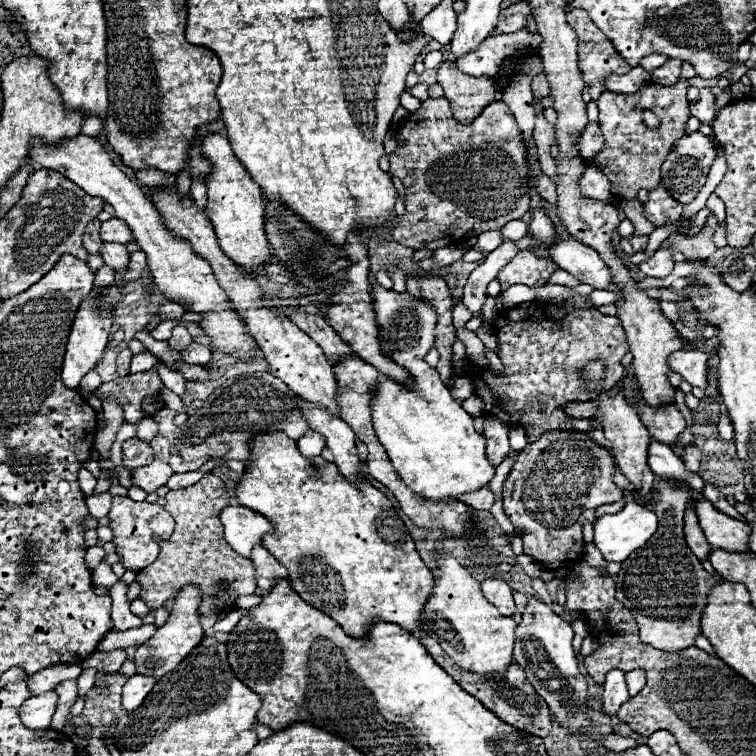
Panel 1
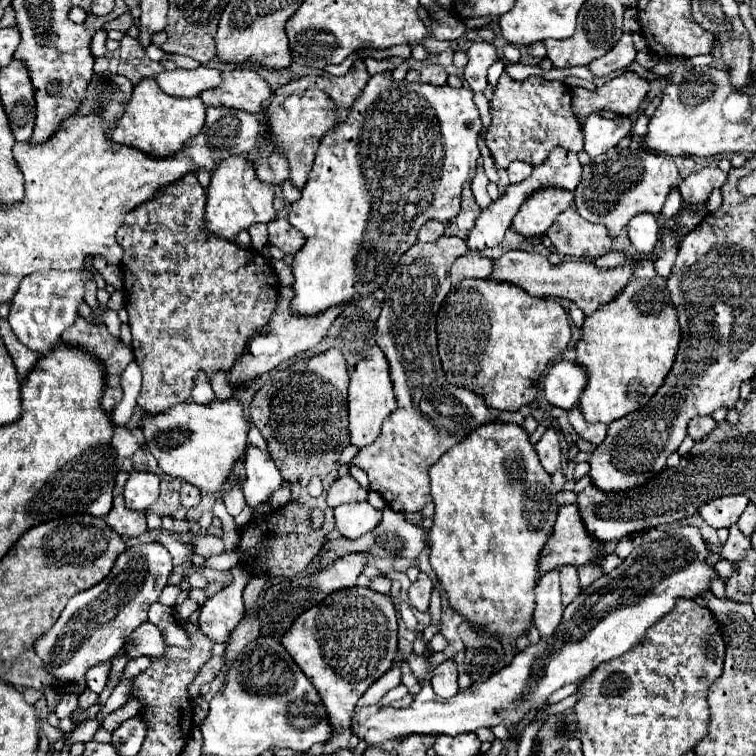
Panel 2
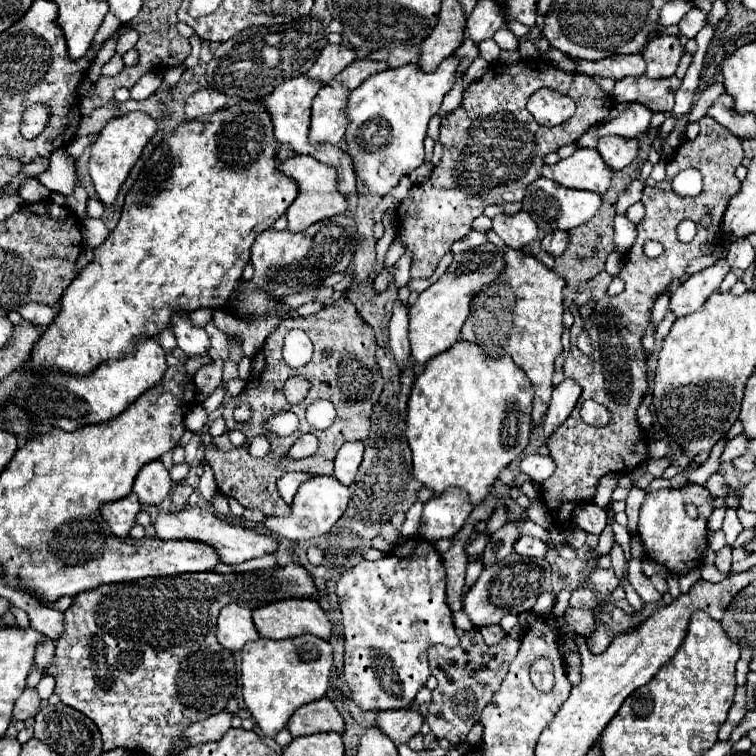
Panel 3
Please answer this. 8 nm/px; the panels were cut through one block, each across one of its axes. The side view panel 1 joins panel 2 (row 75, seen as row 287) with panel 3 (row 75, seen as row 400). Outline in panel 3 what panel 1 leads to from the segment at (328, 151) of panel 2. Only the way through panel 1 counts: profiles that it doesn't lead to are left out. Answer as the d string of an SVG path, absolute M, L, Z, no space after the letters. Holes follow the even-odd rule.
M450 56L446 58L434 72L422 72L418 64L406 64L400 68L388 68L384 72L372 74L368 80L364 80L356 90L352 90L346 114L350 116L350 124L346 130L346 144L348 154L354 160L354 170L358 180L368 186L374 194L388 194L402 176L408 176L412 170L416 170L424 162L424 138L428 130L430 118L440 110L442 98L452 90L456 82L458 58Z

